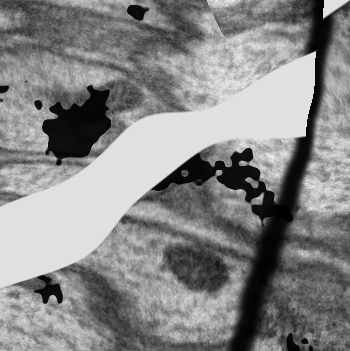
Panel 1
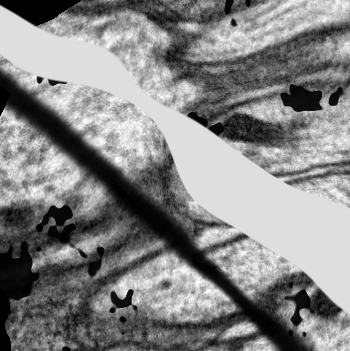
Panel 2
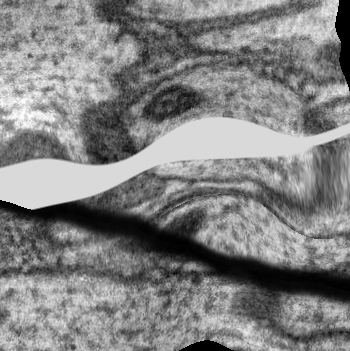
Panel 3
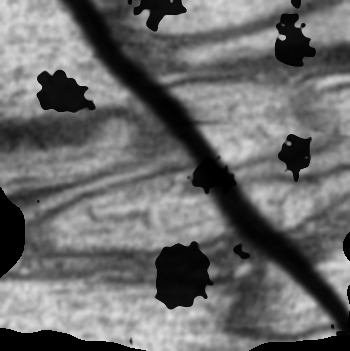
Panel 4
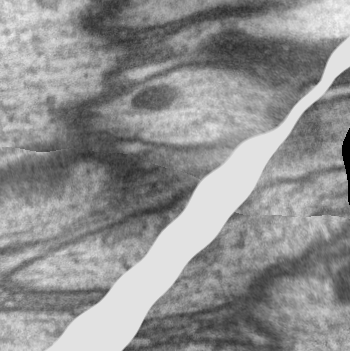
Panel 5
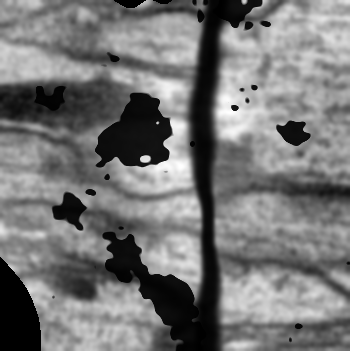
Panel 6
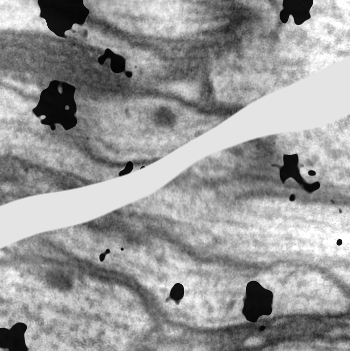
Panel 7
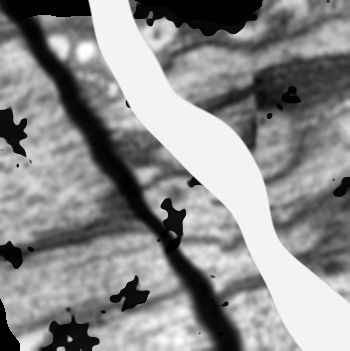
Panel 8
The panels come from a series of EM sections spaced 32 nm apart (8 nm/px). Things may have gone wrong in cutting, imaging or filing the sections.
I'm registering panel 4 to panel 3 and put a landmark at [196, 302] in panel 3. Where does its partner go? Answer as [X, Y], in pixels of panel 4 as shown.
[194, 314]

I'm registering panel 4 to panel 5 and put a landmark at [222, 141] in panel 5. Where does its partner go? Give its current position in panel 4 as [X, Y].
[250, 157]

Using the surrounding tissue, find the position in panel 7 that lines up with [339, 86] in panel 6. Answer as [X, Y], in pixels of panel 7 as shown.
[338, 51]

